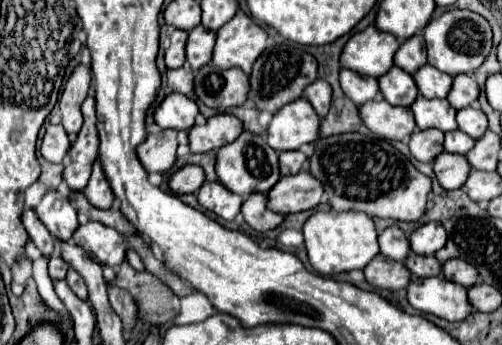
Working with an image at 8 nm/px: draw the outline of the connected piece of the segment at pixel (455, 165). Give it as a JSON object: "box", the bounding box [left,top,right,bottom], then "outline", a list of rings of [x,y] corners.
{"box":[432,152,470,190],"outline":[[[442,152],[442,156],[432,160],[432,168],[440,186],[446,190],[460,188],[470,172],[468,160],[460,154],[450,154],[450,152]]]}

